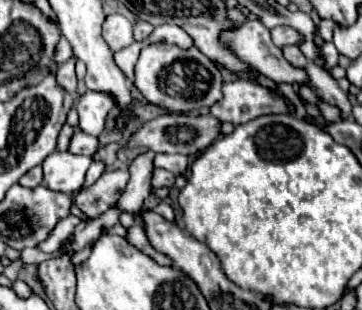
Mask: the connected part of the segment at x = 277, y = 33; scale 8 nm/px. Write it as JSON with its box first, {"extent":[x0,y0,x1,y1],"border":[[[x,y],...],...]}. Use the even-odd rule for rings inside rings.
{"extent":[272,26,302,48],"border":[[[278,26],[272,30],[272,40],[278,48],[286,44],[302,44],[302,36],[292,26]]]}

